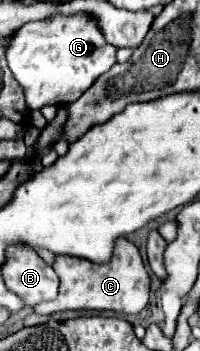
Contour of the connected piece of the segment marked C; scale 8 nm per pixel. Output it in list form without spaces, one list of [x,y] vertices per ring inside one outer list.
[[[117,239],[117,251],[113,251],[113,259],[105,265],[89,263],[87,259],[73,259],[67,255],[57,255],[53,269],[61,279],[59,297],[49,303],[39,303],[33,307],[37,315],[53,315],[57,311],[119,311],[119,313],[139,313],[149,301],[149,275],[143,267],[139,249],[127,239]]]

